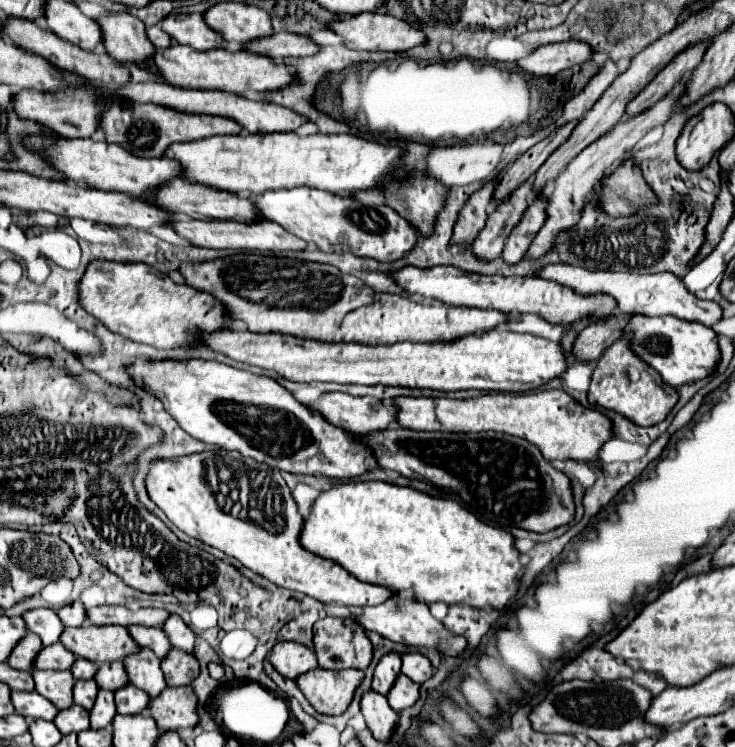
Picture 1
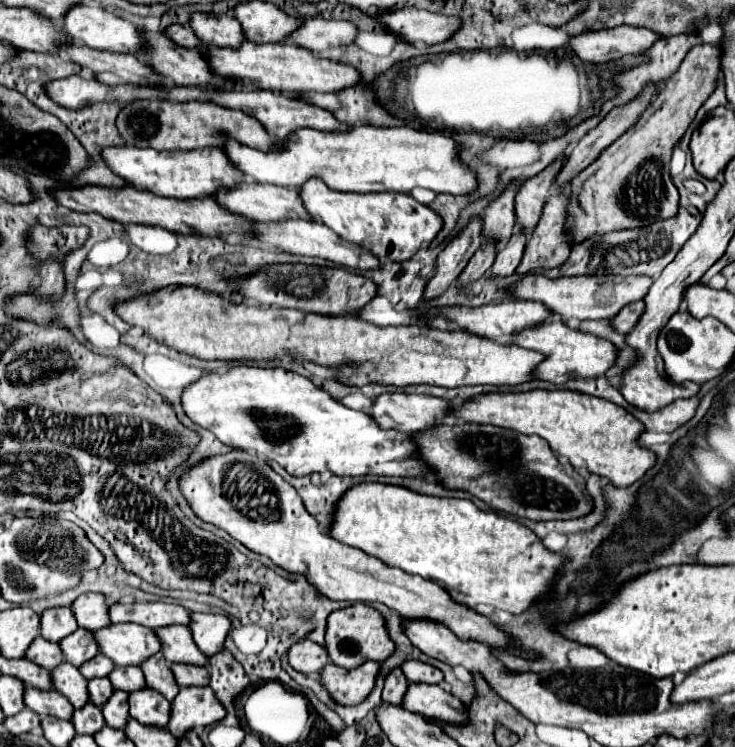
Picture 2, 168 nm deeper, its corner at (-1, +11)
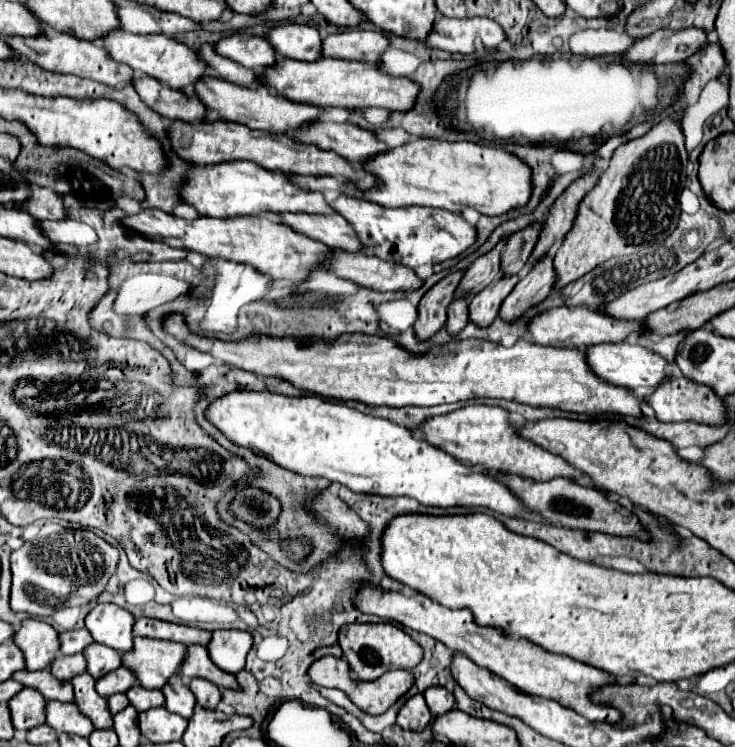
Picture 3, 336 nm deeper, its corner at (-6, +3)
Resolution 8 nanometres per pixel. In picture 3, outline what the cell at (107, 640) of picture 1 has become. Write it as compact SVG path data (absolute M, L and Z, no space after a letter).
M135 637L135 649L123 655L123 665L135 669L139 683L147 689L163 689L169 677L177 675L187 657L187 645Z

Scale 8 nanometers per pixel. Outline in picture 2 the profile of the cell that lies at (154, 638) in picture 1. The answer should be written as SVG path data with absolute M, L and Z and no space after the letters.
M168 625L154 629L154 633L162 641L162 653L168 663L206 665L206 655L194 645L186 625Z

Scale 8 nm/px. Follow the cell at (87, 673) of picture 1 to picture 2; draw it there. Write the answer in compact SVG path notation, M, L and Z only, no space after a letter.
M98 653L98 657L82 663L78 669L80 669L80 673L82 673L86 679L106 677L106 675L114 669L114 663L112 663L108 657L102 657L102 653Z

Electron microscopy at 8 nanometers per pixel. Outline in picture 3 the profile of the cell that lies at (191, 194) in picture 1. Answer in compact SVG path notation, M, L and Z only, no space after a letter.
M285 213L281 217L287 225L291 225L293 229L299 229L299 233L307 233L307 237L317 239L331 249L347 251L347 253L363 251L363 245L355 229L341 215L319 217L319 215L307 215L307 213Z

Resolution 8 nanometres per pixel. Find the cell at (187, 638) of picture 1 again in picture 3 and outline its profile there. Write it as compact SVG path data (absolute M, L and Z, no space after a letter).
M215 631L207 651L219 669L235 675L245 669L245 657L251 645L253 637L247 631Z

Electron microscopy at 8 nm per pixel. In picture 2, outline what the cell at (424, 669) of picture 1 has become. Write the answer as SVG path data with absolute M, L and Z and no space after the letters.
M408 659L402 663L402 671L406 675L406 679L410 683L440 683L444 677L442 677L442 671L430 663L424 663L420 659Z

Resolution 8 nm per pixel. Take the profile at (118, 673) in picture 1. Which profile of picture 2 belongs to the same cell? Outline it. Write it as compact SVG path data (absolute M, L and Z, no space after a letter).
M128 665L128 667L114 667L112 673L108 675L110 683L114 685L114 689L122 689L122 691L134 691L134 689L142 689L146 687L144 683L144 675L140 671L140 667Z

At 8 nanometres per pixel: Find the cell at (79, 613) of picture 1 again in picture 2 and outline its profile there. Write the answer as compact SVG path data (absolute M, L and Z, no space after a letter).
M84 593L72 603L72 613L84 629L100 629L102 625L108 625L110 619L106 609L104 595L100 593Z

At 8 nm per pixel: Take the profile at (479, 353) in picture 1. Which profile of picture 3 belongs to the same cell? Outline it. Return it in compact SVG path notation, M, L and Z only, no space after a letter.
M623 343L623 345L595 345L587 351L587 363L591 365L591 369L607 383L619 385L619 387L659 387L661 383L667 381L669 373L667 373L667 361L641 345L631 345L631 343Z

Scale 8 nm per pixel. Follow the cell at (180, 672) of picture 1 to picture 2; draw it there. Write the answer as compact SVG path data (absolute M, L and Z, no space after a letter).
M174 663L170 665L178 687L190 687L190 685L208 685L210 675L208 675L208 667L200 667L200 665L186 665L186 663Z

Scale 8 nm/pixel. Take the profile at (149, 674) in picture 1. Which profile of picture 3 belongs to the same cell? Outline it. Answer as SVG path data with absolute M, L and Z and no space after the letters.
M175 677L175 681L169 681L165 687L163 687L163 695L167 699L165 707L171 711L171 713L177 713L181 715L183 719L191 719L193 715L193 709L195 709L195 695L191 693L191 689L187 689L179 677Z

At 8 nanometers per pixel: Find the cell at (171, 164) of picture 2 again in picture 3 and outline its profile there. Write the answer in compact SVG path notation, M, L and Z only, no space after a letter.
M229 161L209 167L189 169L189 179L181 187L185 203L193 205L199 213L209 217L239 217L239 215L263 215L263 213L335 213L323 199L321 191L299 189L285 173L271 173L251 161Z

